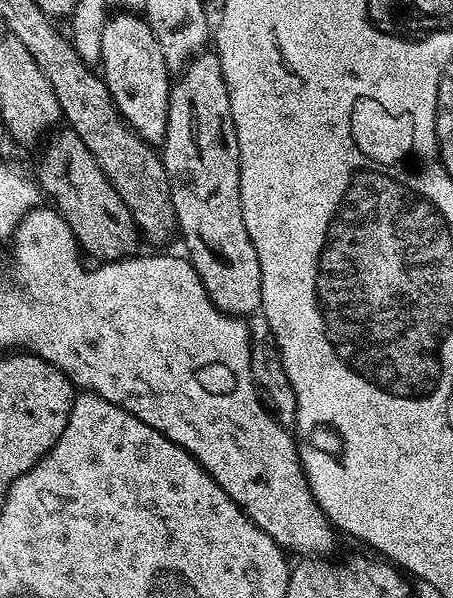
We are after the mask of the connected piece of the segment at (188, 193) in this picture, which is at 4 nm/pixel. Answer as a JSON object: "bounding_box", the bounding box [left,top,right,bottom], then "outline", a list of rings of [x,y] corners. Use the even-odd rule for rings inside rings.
{"bounding_box":[160,52,263,316],"outline":[[[202,52],[192,58],[181,78],[172,83],[169,92],[169,115],[164,142],[160,143],[161,163],[165,165],[171,188],[171,204],[175,204],[179,238],[185,241],[184,253],[201,277],[207,296],[224,314],[250,316],[261,310],[263,276],[255,244],[243,224],[241,207],[241,157],[231,116],[231,100],[216,53]]]}

